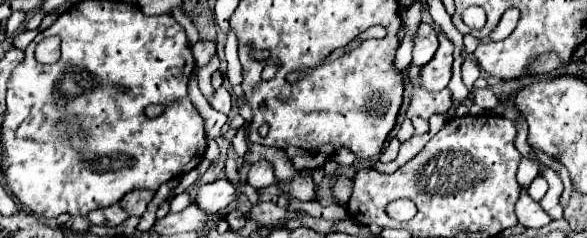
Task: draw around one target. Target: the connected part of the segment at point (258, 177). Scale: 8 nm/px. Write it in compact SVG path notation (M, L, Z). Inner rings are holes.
M260 159L260 161L256 161L256 163L250 167L246 179L248 179L248 183L250 183L254 189L272 185L272 183L276 183L276 177L274 177L274 165L268 163L266 159Z

